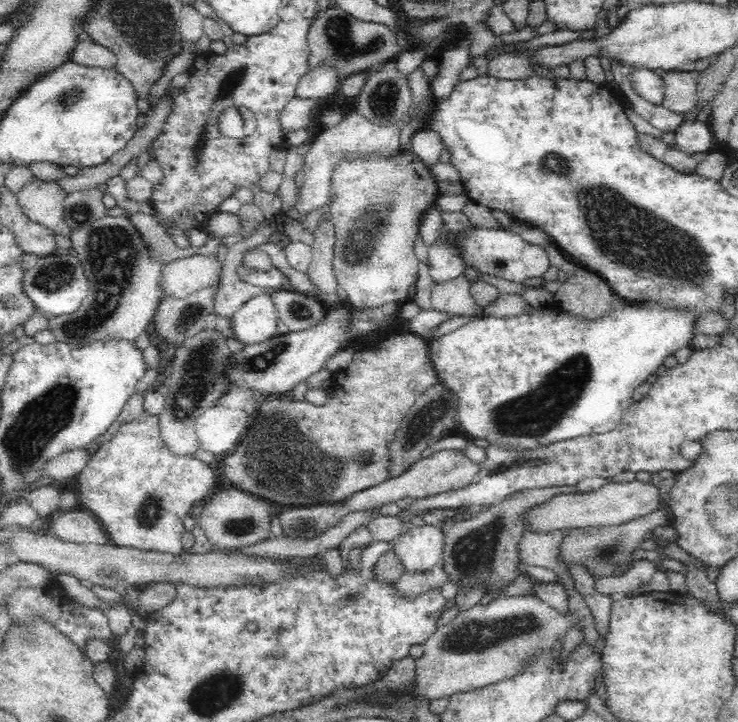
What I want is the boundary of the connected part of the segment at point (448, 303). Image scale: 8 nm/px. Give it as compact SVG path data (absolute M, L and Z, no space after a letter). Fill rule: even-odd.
M460 272L458 276L446 278L444 281L432 282L433 308L448 315L474 316L482 314L484 305L474 298L471 292L471 282L466 274Z

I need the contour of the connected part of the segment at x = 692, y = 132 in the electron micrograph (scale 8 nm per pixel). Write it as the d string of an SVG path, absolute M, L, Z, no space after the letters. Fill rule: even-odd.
M684 119L674 132L678 149L685 153L707 152L712 148L714 137L708 123L697 119L686 122Z

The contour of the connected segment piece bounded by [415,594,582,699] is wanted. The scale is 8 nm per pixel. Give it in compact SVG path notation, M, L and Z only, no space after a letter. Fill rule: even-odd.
M496 595L493 601L486 605L474 604L468 610L460 610L457 616L448 624L440 626L434 634L424 642L424 655L417 660L416 674L417 686L420 693L428 695L430 698L441 698L452 696L459 691L470 691L479 688L484 684L502 680L502 678L511 678L514 674L520 673L520 668L530 662L532 650L536 648L554 647L560 649L562 638L573 621L582 628L571 612L569 615L561 615L556 609L553 609L541 601L536 596L520 595L517 597L500 597Z

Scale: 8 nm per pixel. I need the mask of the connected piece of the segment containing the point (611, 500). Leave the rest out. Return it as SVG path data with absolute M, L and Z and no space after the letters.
M634 479L630 482L610 482L604 484L596 490L590 490L590 492L572 492L570 494L559 494L554 498L551 498L548 502L545 502L541 507L536 507L529 514L530 528L562 528L566 524L571 526L577 526L582 528L584 526L598 526L598 524L618 524L620 522L628 522L630 518L636 518L636 516L642 516L642 514L648 514L658 510L662 506L664 498L662 498L662 490L660 486L656 486L652 480L637 480Z

